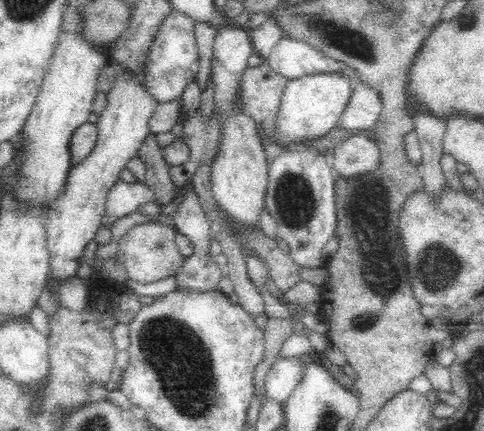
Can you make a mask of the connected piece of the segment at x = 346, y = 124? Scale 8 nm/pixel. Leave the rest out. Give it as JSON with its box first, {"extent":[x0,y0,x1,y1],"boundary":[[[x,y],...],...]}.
{"extent":[336,83,382,132],"boundary":[[[365,83],[352,89],[349,101],[336,127],[345,132],[365,132],[371,130],[378,121],[382,110],[379,94]]]}

